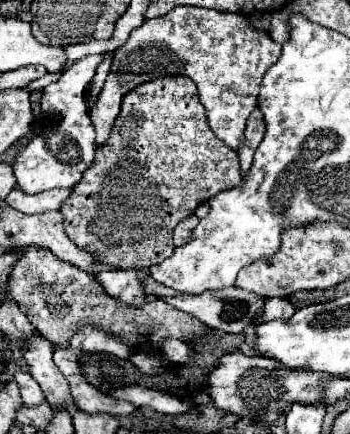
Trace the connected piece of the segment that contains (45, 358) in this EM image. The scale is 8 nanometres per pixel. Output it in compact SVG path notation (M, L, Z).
M35 336L27 342L23 358L29 366L29 374L39 382L51 408L65 408L69 414L75 414L77 406L69 390L69 382L59 372L53 362L53 346L41 336Z

